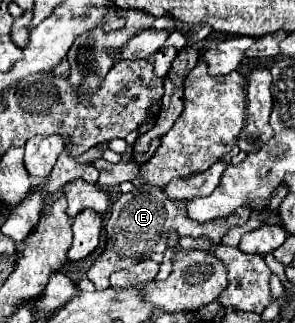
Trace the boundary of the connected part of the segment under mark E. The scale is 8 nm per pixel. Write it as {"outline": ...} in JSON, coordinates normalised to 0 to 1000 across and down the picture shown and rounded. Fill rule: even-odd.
{"outline":[[[498,573],[444,598],[417,598],[376,635],[356,690],[356,771],[315,808],[295,858],[322,876],[329,901],[349,901],[363,895],[369,851],[383,839],[505,802],[519,783],[553,783],[566,771],[566,740],[580,715],[593,715],[607,734],[708,734],[715,759],[736,759],[783,703],[831,697],[844,684],[844,659],[844,635],[824,635],[797,647],[783,672],[749,672],[742,684],[702,684],[702,697],[675,697],[675,684],[647,684],[647,672],[634,672],[634,616],[573,616],[546,579]]]}

